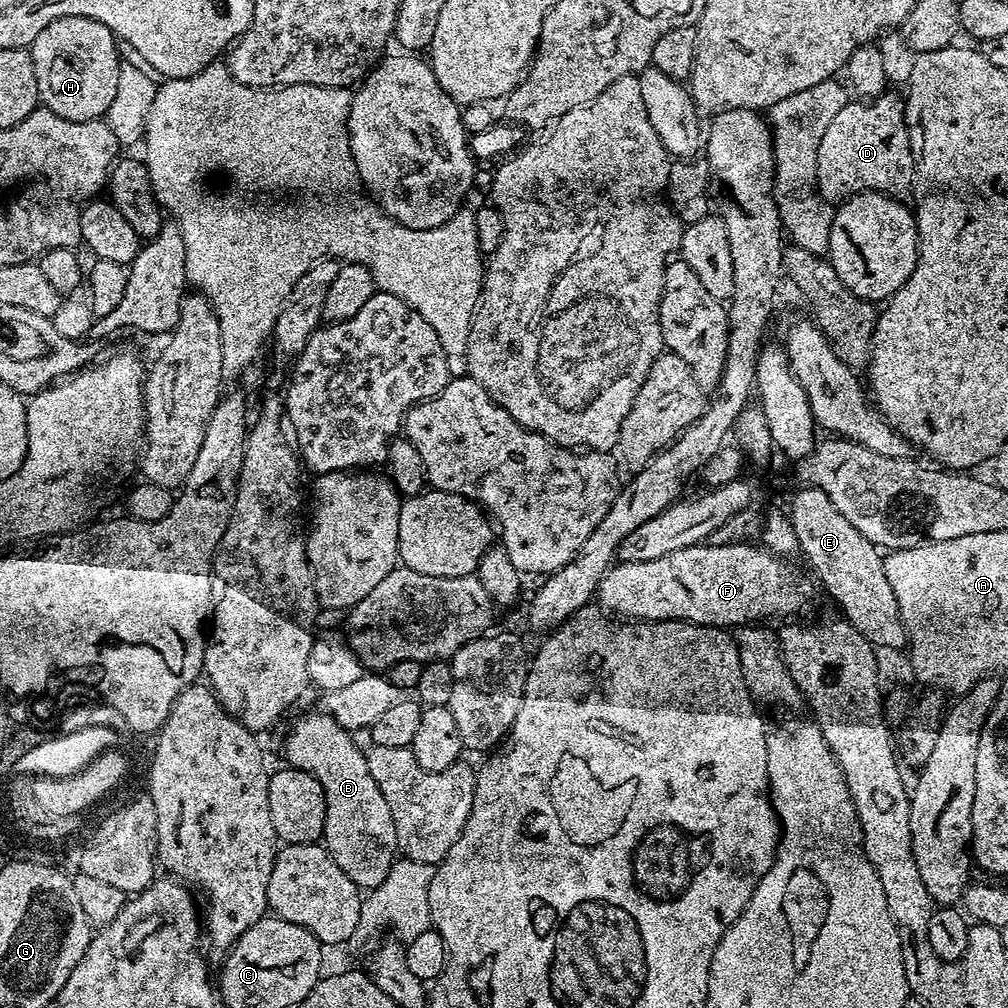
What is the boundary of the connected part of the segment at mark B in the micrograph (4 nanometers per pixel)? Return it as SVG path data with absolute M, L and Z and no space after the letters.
M329 711L308 712L305 716L298 717L296 725L289 730L288 741L284 744L284 756L291 767L309 772L322 786L328 807L322 837L324 847L328 849L334 862L338 862L340 869L356 883L357 888L371 890L383 882L386 874L390 874L392 861L398 856L398 845L390 806L386 806L386 798L382 796L382 790L378 790L378 782L374 782L365 749L356 745L355 738L357 737L343 728Z

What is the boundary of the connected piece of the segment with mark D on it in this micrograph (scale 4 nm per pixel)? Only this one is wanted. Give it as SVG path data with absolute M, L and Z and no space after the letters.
M885 90L867 102L849 102L838 110L830 126L826 126L826 134L822 134L822 142L818 142L816 155L816 190L823 200L843 202L859 192L880 192L893 198L913 195L916 157L908 137L908 128L904 125L904 101L892 92L895 91Z

